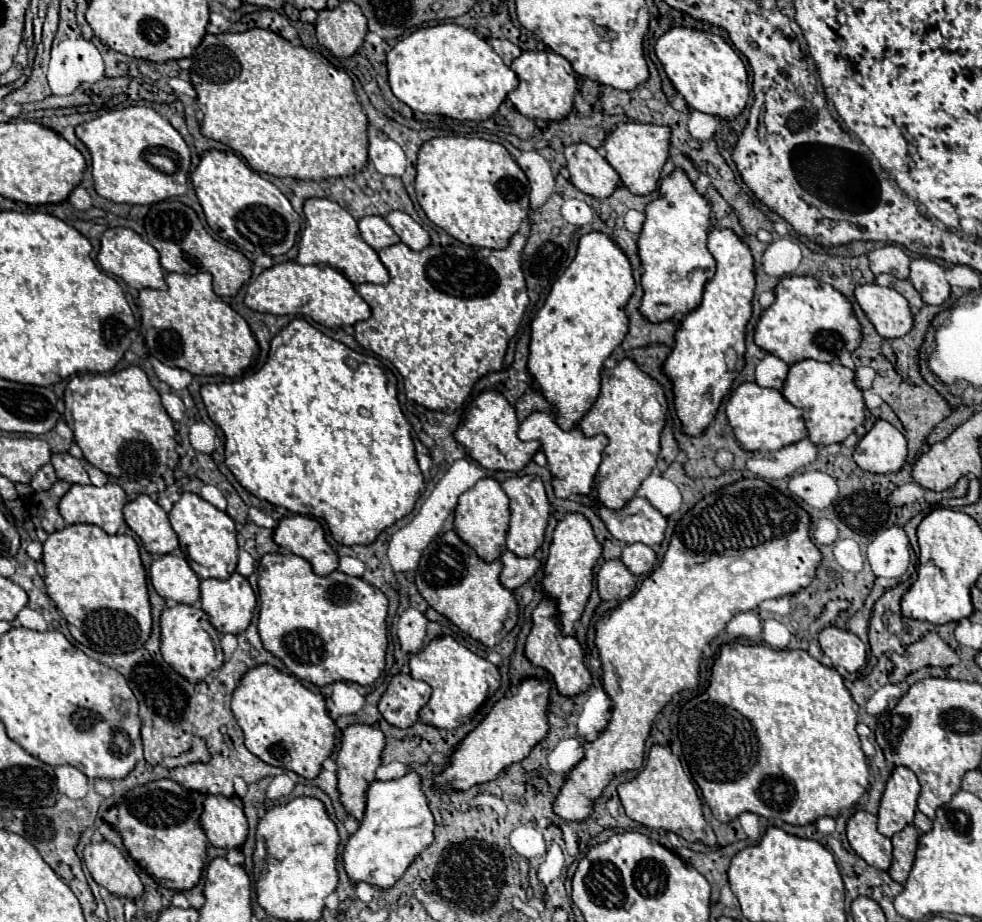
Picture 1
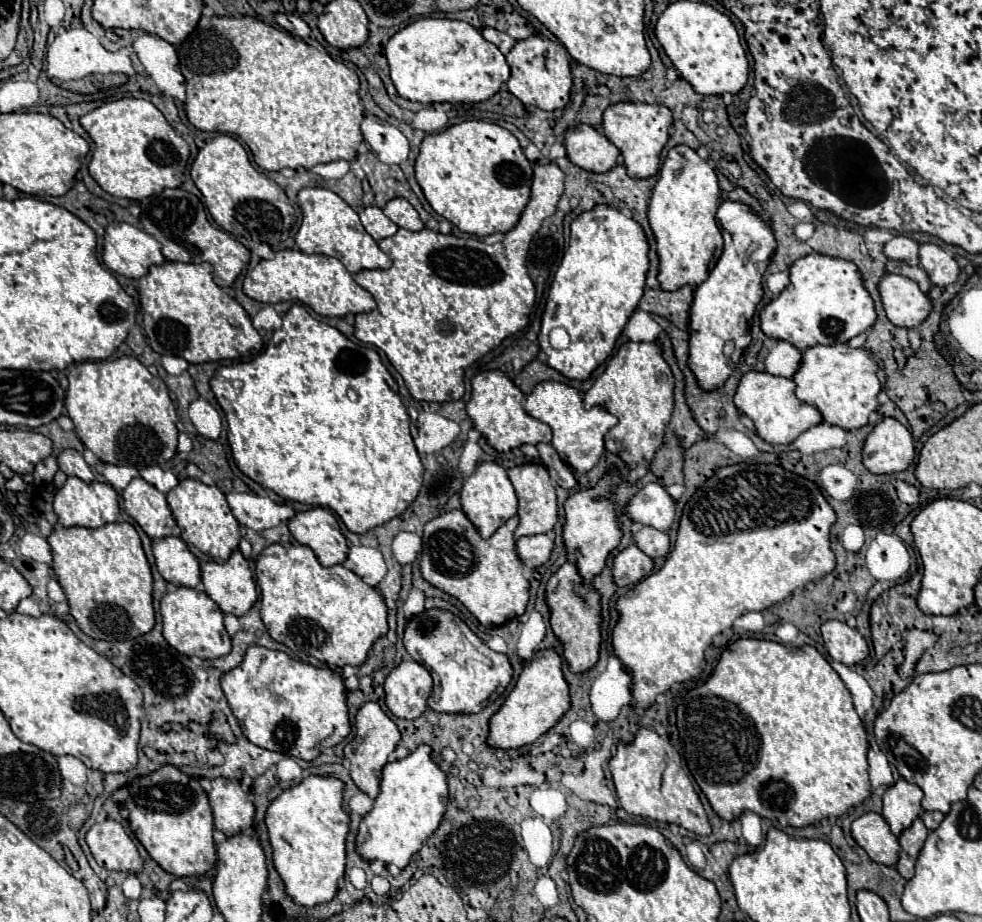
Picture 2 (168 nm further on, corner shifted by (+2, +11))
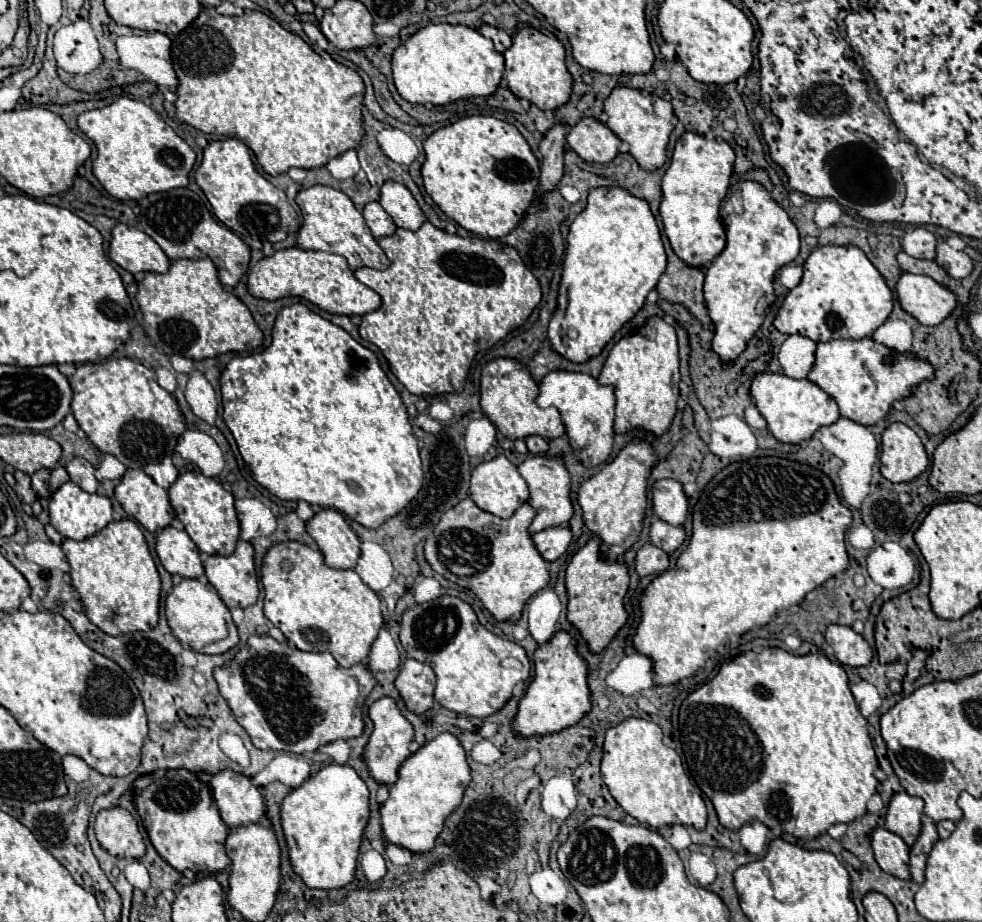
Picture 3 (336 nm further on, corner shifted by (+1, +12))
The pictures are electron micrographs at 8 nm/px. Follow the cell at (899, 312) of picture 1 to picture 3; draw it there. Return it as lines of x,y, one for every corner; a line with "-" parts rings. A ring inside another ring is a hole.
901,274
895,290
901,308
925,326
941,324
955,308
955,294
929,276

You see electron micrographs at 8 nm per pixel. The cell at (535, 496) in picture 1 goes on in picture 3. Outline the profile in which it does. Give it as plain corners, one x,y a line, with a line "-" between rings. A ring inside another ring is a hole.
533,456
533,458
527,458
525,462
521,462
517,470
529,486
527,502
537,512
529,526
529,534
535,534
535,532
541,532
541,530
547,530
553,526
567,526
567,522
573,514
573,506
569,500
569,474
563,466
563,460
549,460
545,456

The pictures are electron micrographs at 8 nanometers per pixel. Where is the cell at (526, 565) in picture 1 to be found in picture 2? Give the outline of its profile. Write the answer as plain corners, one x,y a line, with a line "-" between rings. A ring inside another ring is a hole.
548,535
520,537
516,541
516,549
518,549
518,557
522,559
522,563
530,569
536,569
550,559
552,549
554,549
554,541

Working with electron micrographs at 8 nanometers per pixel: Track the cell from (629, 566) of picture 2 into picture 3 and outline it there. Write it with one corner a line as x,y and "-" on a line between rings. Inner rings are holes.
645,544
635,554
635,572
645,578
649,574
659,574
669,568
669,554
661,548
655,548
653,544

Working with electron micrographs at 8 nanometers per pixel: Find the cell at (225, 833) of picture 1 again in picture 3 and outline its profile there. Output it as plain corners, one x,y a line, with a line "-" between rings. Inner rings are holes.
223,770
211,778
211,792
219,814
229,828
255,824
265,814
261,792
247,776
233,770

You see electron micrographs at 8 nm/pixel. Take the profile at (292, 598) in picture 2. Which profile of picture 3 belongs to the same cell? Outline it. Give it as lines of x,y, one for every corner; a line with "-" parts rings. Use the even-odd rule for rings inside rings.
279,542
273,544
261,564
261,582
265,590
265,618
273,622
299,650
305,652
331,652
343,668
351,668
359,662
365,662
369,648
383,628
381,600
377,594
363,584
355,570
335,570
323,562
323,554
301,542

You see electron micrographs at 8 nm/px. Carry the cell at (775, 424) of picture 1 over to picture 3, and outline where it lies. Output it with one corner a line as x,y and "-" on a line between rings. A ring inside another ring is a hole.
761,372
751,382
751,396
757,410
767,420
769,432
785,444
799,444
803,440
809,440
815,430
819,430
821,426
829,426
839,418
835,400
809,380
795,380
785,374

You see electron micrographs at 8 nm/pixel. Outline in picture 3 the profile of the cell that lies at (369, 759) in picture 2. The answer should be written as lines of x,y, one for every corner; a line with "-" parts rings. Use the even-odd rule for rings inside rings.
379,698
377,702
373,702
367,710
371,722
373,722
373,732
369,736
369,742
363,750
363,760
367,764
367,770
371,774
371,778
379,784
391,786
397,780
397,768
399,764
411,754
409,752
409,744
413,740
413,728
411,724
401,716
401,712
397,710
395,702
391,698

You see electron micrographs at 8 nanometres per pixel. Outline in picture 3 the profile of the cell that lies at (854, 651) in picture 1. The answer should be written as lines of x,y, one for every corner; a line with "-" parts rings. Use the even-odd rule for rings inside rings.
829,624
825,632
827,644
833,648
835,658
845,666
867,666
873,658
873,650
865,642
861,634
857,634
851,626

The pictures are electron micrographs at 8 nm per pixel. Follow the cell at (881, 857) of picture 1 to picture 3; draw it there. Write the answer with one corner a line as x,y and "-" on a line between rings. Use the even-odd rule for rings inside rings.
883,826
873,828
869,836
871,836
871,848
873,848
877,864
885,872
907,880
909,878
909,864
907,864
909,862
909,846
903,842
903,838
889,832

